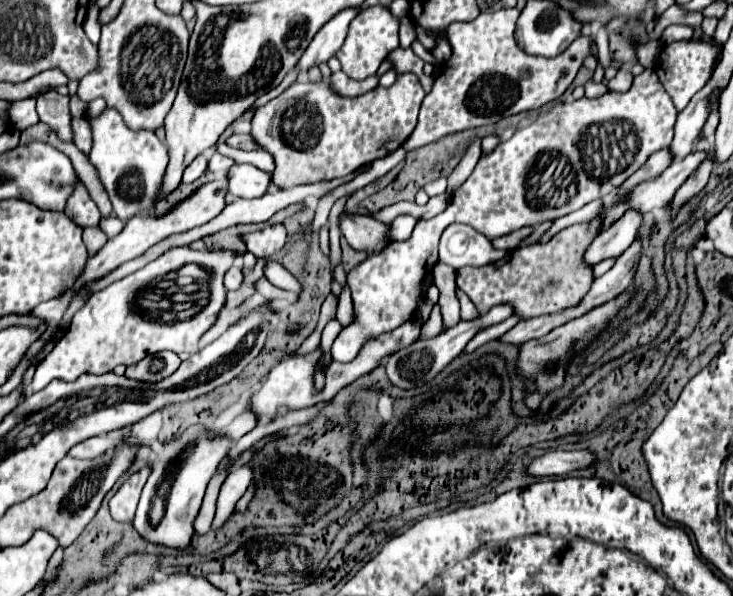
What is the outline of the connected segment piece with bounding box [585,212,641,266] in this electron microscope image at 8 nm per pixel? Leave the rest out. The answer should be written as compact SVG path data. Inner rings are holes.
M627 212L623 220L613 224L609 230L601 232L595 236L595 240L589 244L585 256L589 264L599 264L601 260L607 258L619 258L635 240L637 228L641 224L641 214L639 212Z

